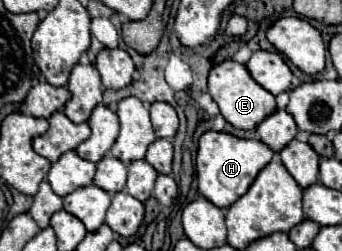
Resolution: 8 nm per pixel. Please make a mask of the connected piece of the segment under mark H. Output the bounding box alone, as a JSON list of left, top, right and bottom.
[196,131,274,209]

